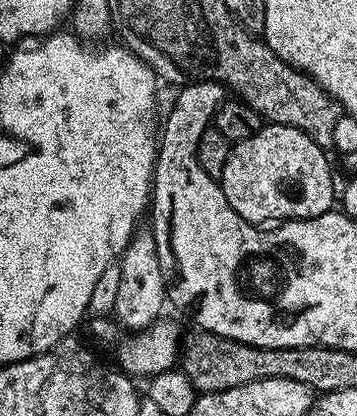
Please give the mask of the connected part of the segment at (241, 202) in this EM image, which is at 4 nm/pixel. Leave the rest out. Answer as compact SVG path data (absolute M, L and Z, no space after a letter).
M266 122L256 133L251 137L247 137L243 141L232 144L229 148L229 156L227 157L227 165L223 165L223 173L219 180L223 193L225 194L225 202L228 210L232 214L243 217L248 223L254 225L265 225L270 221L288 221L290 219L310 219L311 217L319 217L320 215L330 214L332 205L335 203L335 191L333 195L333 171L329 168L329 159L325 156L326 148L320 143L316 143L306 131L299 127L292 127L291 125L283 123Z

